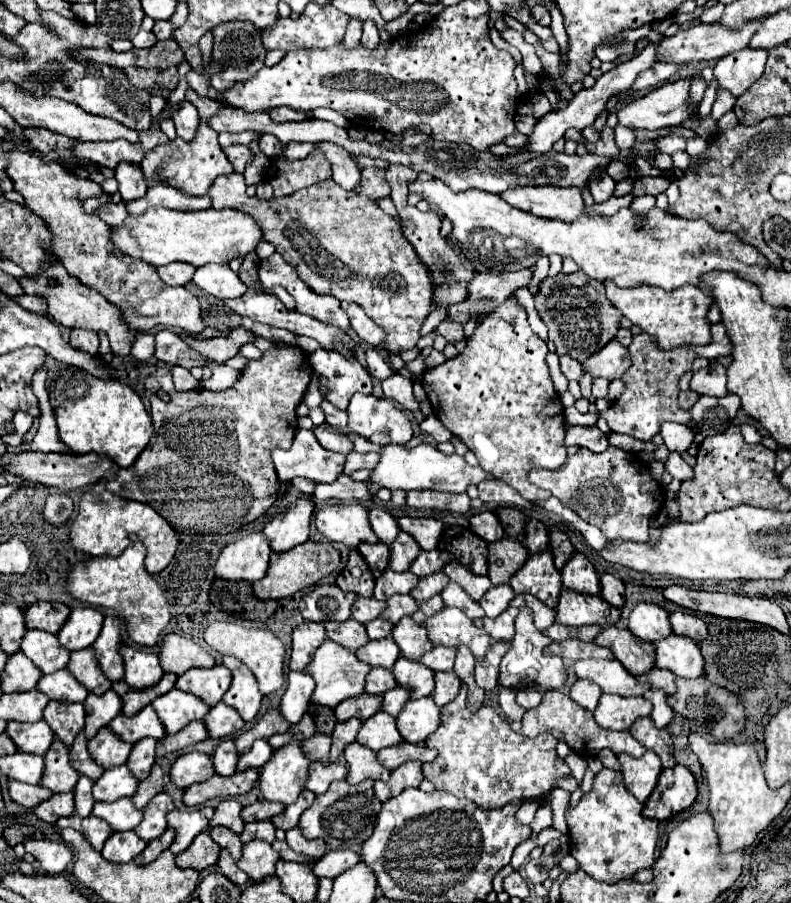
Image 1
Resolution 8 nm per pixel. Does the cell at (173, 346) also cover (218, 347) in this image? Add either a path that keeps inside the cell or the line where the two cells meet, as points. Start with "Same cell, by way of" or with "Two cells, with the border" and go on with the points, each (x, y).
Two cells, with the border (181, 336), (181, 338), (191, 348), (193, 348), (193, 350), (196, 350), (197, 352), (199, 352), (199, 354), (206, 356), (210, 360), (211, 365)

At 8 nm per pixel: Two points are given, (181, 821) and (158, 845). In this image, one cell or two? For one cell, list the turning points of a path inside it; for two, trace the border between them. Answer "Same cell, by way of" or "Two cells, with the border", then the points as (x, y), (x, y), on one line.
Two cells, with the border (168, 827), (172, 827), (172, 829), (174, 829), (175, 831), (173, 843), (169, 846), (169, 849)

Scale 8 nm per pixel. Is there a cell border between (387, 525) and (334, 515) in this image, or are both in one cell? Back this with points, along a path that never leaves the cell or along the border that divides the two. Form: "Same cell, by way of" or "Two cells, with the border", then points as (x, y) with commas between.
Two cells, with the border (369, 507), (369, 520), (371, 526), (373, 527), (373, 530), (375, 531), (375, 534), (379, 537), (380, 541)

